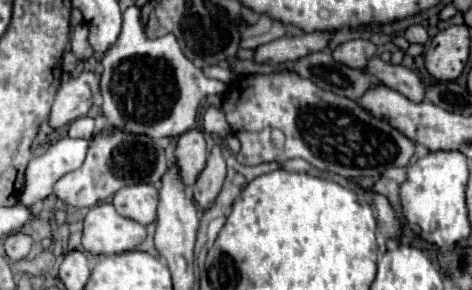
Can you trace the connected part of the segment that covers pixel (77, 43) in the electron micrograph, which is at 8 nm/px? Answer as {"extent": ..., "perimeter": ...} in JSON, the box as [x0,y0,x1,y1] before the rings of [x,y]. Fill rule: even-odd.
{"extent":[71,24,93,60],"perimeter":[[[79,24],[75,26],[73,30],[73,36],[71,36],[71,48],[73,48],[73,54],[79,58],[79,60],[85,60],[93,54],[89,42],[87,42],[87,26],[85,24]]]}

